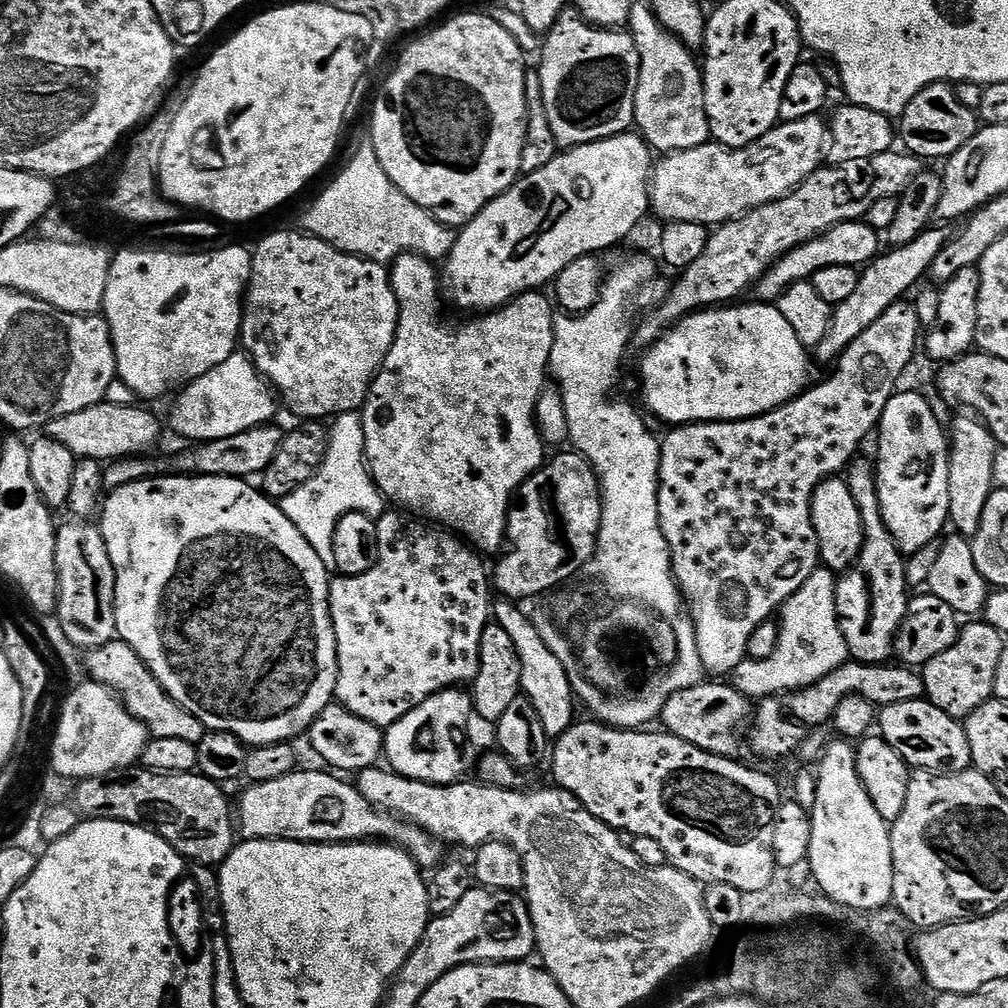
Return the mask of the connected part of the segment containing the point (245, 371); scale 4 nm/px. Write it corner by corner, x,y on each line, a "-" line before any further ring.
234,354
226,358
222,366
214,366
214,370
202,374
202,378
182,389
175,400
170,428
188,442
230,438
251,428
272,424
275,421
276,404
278,408
278,396
272,385
244,354

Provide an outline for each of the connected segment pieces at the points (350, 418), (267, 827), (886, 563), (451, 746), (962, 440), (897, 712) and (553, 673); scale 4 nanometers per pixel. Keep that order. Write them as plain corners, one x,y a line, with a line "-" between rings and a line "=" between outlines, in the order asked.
359,411
344,412
335,417
328,428
328,449
318,474
314,474
314,478
310,478
306,486
298,486
294,494
279,501
286,518
290,518
290,522
294,522
298,530
302,530
302,538
306,538
310,546
314,546
318,558
322,558
322,562
330,570
336,567
334,530
340,519
351,512
379,518
386,511
384,496
368,472
368,462
364,458
365,446
364,422
=
297,770
274,782
249,783
240,804
238,800
239,835
244,840
306,840
313,844
384,841
410,853
421,869
432,870
441,863
441,845
432,833
374,807
362,798
355,783
347,784
347,779
323,771
=
857,458
848,465
846,479
864,523
864,545
851,568
836,582
836,613
848,655
857,664
882,664
893,655
896,632
908,609
910,591
904,577
905,553
892,540
880,513
873,461
=
459,687
447,688
445,692
434,694
422,702
410,714
406,714
398,722
394,722
384,735
383,759
387,767
396,771
399,776
405,776
411,780
425,780
428,784
455,784
463,781
468,771
473,771
474,761
478,752
468,745
468,715
473,715
472,697
467,691
=
960,414
950,424
950,451
948,453
948,481
950,482
950,510
948,518
959,535
971,538
978,534
978,526
982,526
982,510
986,510
986,502
994,490
994,462
998,445
984,421
972,414
=
926,698
914,702
894,702
894,706
880,708
878,732
913,769
947,774
966,772
973,767
970,738
963,723
938,710
938,706
934,706
=
501,599
495,605
494,620
502,626
502,630
506,630
506,634
510,634
510,639
518,650
518,658
522,662
522,695
534,702
534,710
538,710
538,718
542,718
546,734
549,738
555,738
566,734
566,730
577,719
577,701
574,699
574,688
572,692
572,680
568,677
569,669
553,654
550,646
542,642
542,634
538,634
533,617
528,617
520,608
523,607
519,603

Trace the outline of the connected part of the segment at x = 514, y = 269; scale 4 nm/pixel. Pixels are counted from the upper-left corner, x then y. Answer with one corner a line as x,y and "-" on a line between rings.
629,130
605,140
590,142
577,148
561,151
553,160
546,162
546,166
542,166
542,170
534,170
534,174
530,174
529,176
521,175
520,179
512,187
505,190
498,198
490,201
471,222
459,229
456,241
454,242
454,250
448,255
446,261
446,267
448,267
446,288
447,291
448,288
452,291
453,302
458,307
465,308
468,314
487,314
495,309
504,307
504,305
516,299
517,296
521,296
523,292
535,292
543,289
545,287
543,284
547,284
547,286
551,285
556,277
562,274
576,259
581,259
583,256
601,254
600,252
606,251
607,248
612,248
615,244
622,243
643,222
644,215
649,215
653,167
653,149
649,148
643,136

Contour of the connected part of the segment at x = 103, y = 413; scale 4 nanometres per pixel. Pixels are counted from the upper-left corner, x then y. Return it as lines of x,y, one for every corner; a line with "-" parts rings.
107,402
86,406
86,410
77,410
75,414
66,414
62,418
54,418
46,425
46,436
49,440
62,442
62,446
66,446
66,450
70,450
81,460
94,458
101,462
111,462
113,460
122,460
125,456
139,456
147,453
145,452
147,448
155,449
159,445
162,427
160,428
160,420
154,413
138,407
133,405
112,405

